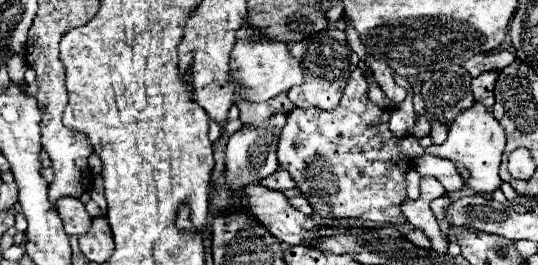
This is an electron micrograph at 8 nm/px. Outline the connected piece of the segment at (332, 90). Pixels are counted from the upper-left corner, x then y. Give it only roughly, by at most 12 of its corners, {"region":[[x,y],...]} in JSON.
{"region":[[327,28],[297,42],[305,82],[299,108],[335,110],[359,56],[345,32]]}

